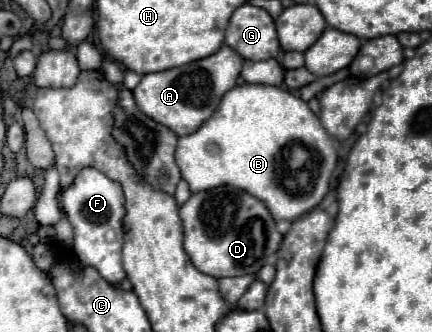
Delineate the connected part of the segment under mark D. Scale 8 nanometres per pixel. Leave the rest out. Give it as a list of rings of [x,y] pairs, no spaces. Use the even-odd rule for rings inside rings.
[[[222,186],[212,188],[206,192],[194,192],[186,204],[180,206],[180,218],[184,222],[184,248],[188,256],[192,258],[192,264],[214,278],[226,278],[226,276],[242,276],[242,274],[256,274],[266,260],[276,254],[282,234],[276,230],[276,222],[270,216],[270,210],[266,204],[262,204],[258,198],[250,196],[248,192],[242,192],[240,188]]]

